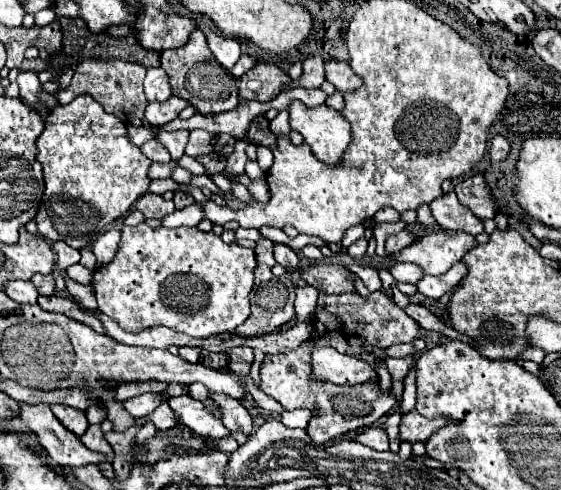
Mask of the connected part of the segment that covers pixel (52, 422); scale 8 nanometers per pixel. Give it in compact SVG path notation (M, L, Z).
M22 405L20 419L38 437L50 459L62 467L82 467L104 459L102 453L86 449L76 435L64 429L48 405Z

